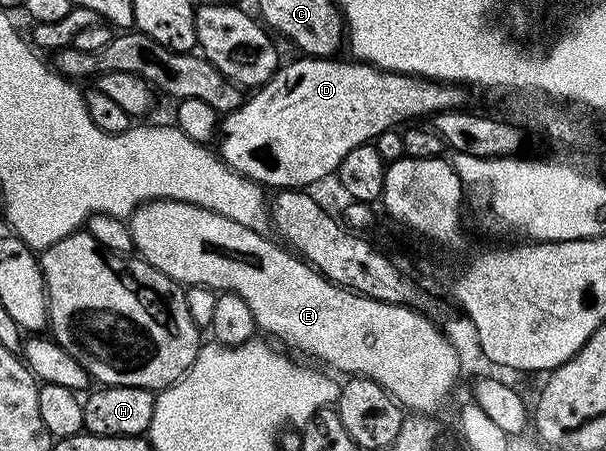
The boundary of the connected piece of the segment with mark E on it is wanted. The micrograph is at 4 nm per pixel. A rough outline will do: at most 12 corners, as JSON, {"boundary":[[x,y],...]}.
{"boundary":[[186,201],[127,224],[142,261],[239,295],[258,330],[410,412],[463,357],[434,318],[326,279]]}

